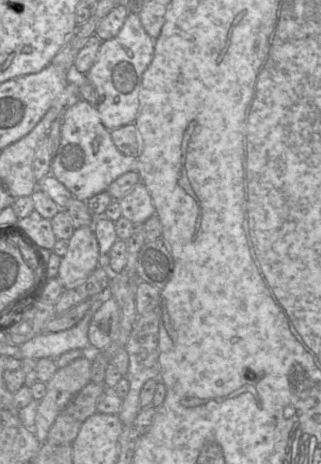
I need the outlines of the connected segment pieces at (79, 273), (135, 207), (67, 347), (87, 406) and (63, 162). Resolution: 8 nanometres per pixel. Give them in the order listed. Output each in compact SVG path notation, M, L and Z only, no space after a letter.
M92 226L75 229L68 240L68 250L61 258L57 279L63 288L85 280L97 267L99 245Z
M142 183L136 184L123 198L119 200L121 216L130 220L134 225L143 225L155 214L155 207L147 187Z
M103 292L89 299L91 306L83 318L72 328L56 333L39 334L23 343L19 347L20 359L57 359L60 355L71 350L91 348L88 339L89 323L96 311L108 298L111 298L110 292Z
M90 381L66 405L49 430L45 443L72 444L82 424L97 412L97 404L105 384Z
M81 99L63 113L60 145L51 163L51 174L81 201L101 192L118 177L137 171L137 158L120 152L111 138L111 132L102 123L95 106Z

